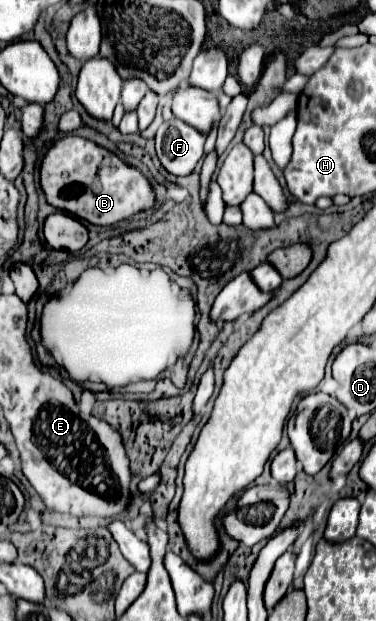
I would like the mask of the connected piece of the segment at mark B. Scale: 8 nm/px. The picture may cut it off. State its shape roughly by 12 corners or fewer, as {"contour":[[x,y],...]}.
{"contour":[[58,138],[40,162],[54,208],[100,226],[154,204],[98,144]]}

